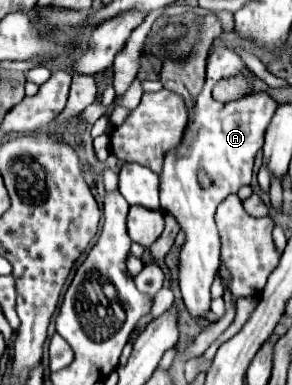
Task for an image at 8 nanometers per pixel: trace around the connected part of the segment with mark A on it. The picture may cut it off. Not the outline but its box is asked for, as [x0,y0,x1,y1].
[160,45,276,319]

